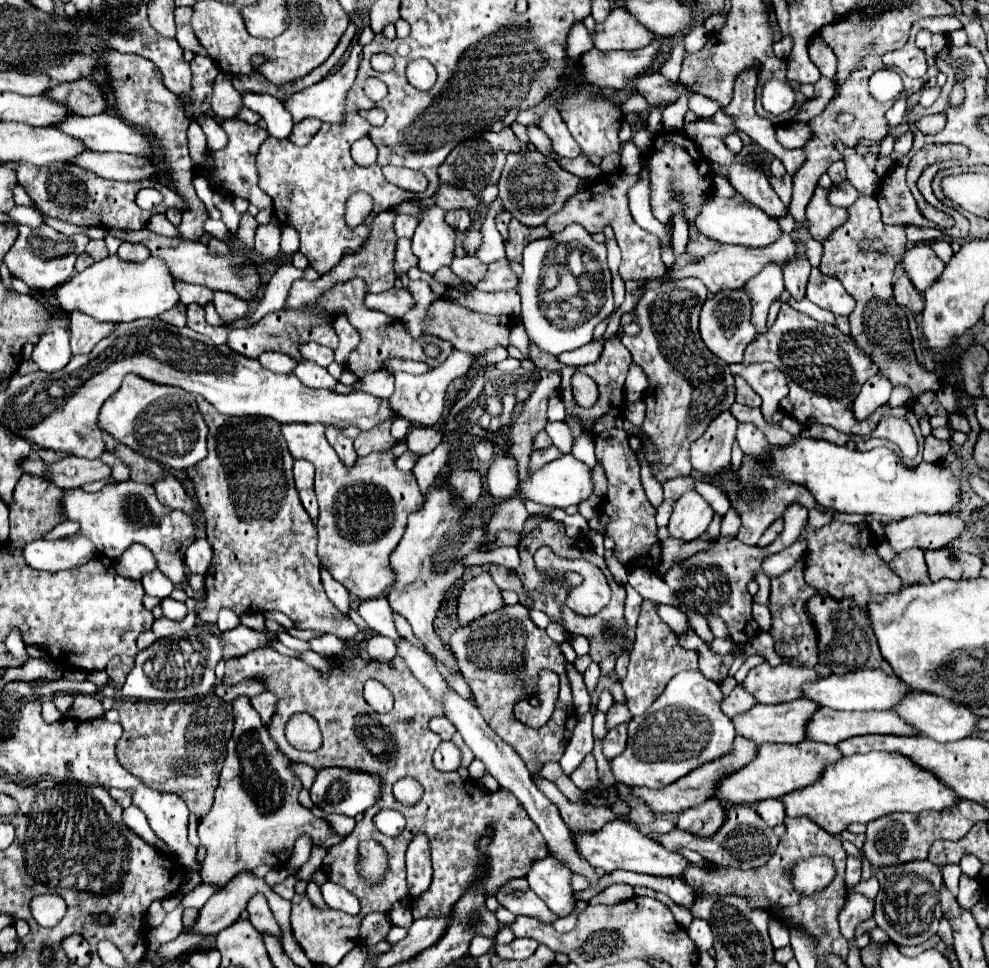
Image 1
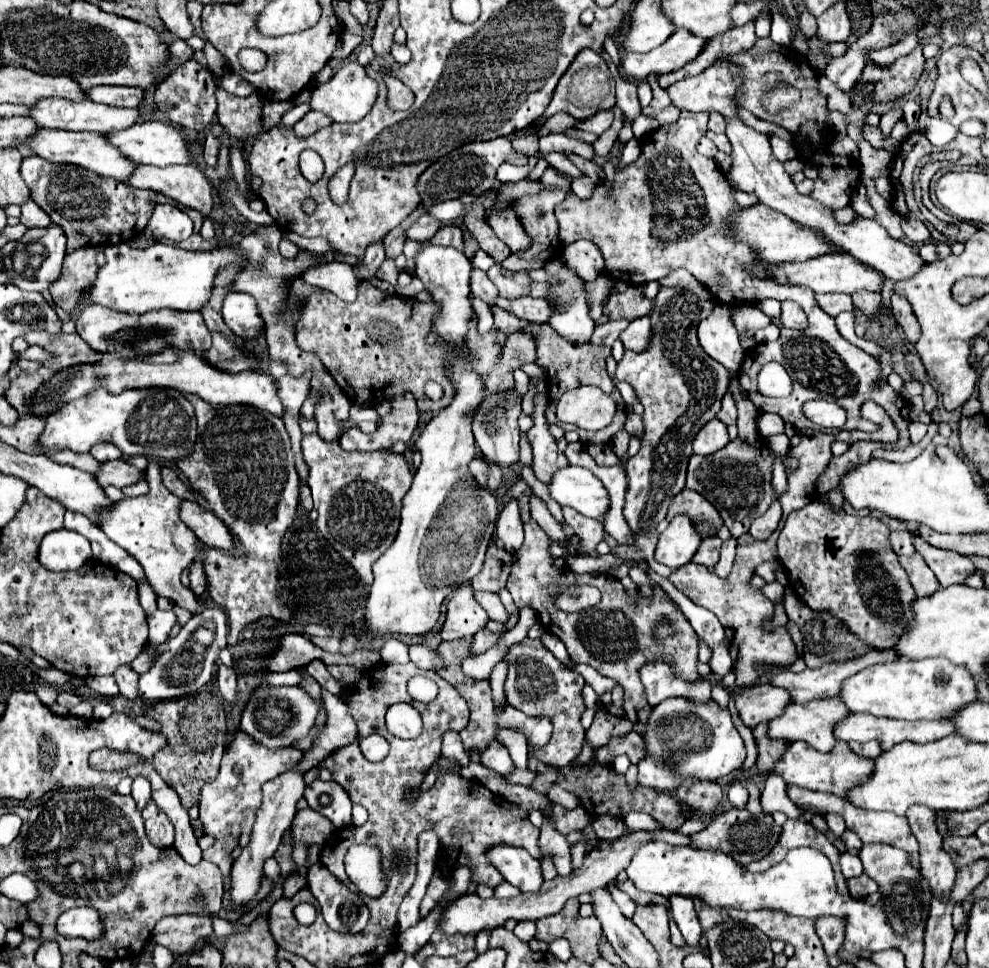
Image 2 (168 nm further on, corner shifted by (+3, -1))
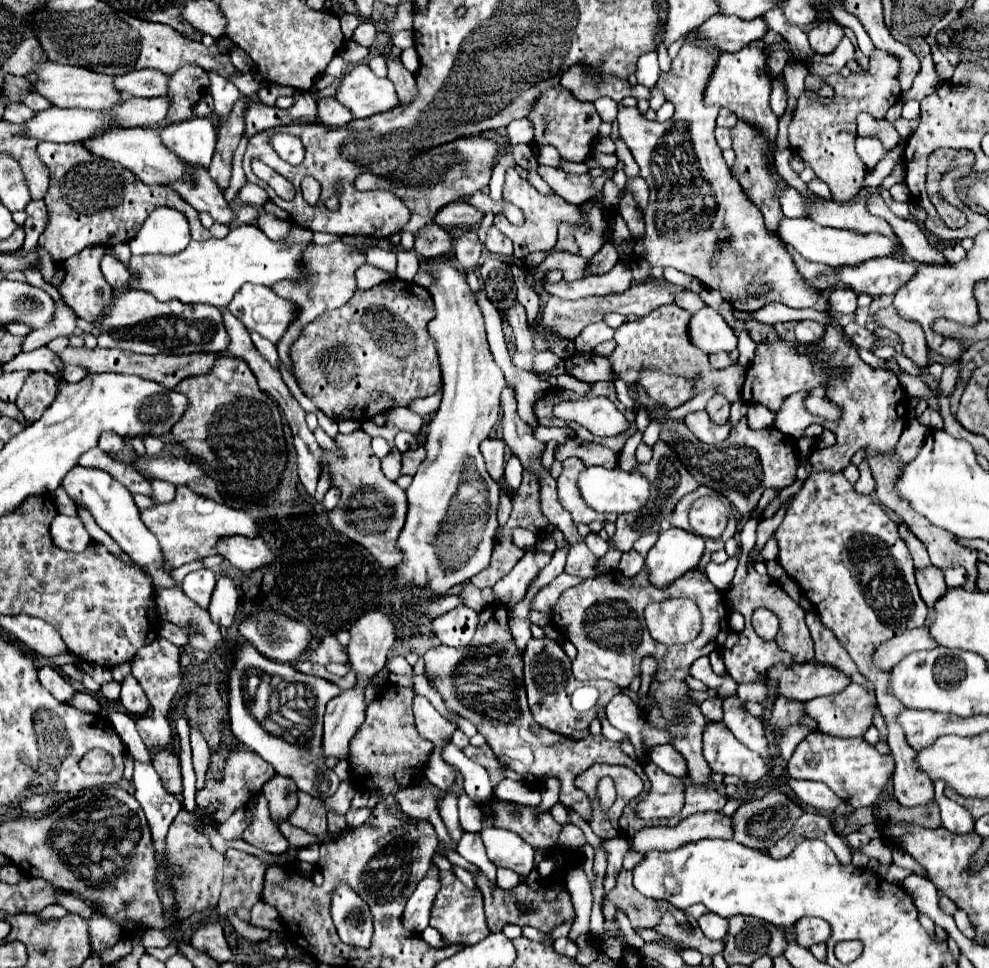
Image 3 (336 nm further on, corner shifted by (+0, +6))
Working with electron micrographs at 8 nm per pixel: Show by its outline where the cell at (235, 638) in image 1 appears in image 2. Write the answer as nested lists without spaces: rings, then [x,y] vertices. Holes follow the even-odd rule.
[[[287,634],[281,638],[281,648],[271,658],[267,658],[267,666],[273,672],[285,672],[293,668],[307,666],[311,660],[321,658],[323,650],[315,646],[301,634]]]

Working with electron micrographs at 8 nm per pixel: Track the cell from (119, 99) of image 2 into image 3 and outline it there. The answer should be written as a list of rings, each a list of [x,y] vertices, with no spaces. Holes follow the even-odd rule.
[[[132,71],[114,79],[114,87],[124,97],[160,97],[166,95],[166,85],[168,75],[160,75],[160,71]]]

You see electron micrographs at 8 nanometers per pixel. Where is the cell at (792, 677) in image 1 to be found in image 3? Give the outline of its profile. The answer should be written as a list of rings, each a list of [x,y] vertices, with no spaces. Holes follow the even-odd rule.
[[[926,623],[926,627],[900,633],[896,637],[880,643],[872,655],[872,663],[878,669],[888,671],[888,669],[892,669],[892,665],[896,665],[906,655],[910,655],[914,651],[922,651],[922,649],[932,649],[932,647],[936,647],[936,641],[928,635],[928,623]]]

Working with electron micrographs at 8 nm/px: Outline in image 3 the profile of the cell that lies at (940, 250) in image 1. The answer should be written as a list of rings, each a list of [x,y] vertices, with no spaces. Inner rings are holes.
[[[948,245],[948,247],[942,249],[942,255],[944,255],[950,263],[956,263],[956,261],[960,261],[960,259],[966,255],[966,251],[964,251],[960,245]]]

